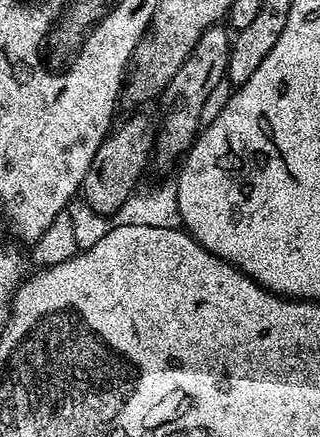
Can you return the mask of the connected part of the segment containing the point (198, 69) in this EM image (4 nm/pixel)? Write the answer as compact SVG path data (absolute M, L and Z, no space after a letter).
M228 27L208 28L191 50L190 56L183 62L169 85L161 92L159 103L165 107L165 113L159 116L159 131L155 136L155 152L165 160L176 161L184 157L197 139L203 125L200 120L203 104L211 95L211 90L226 79L229 70L229 42L231 32Z

